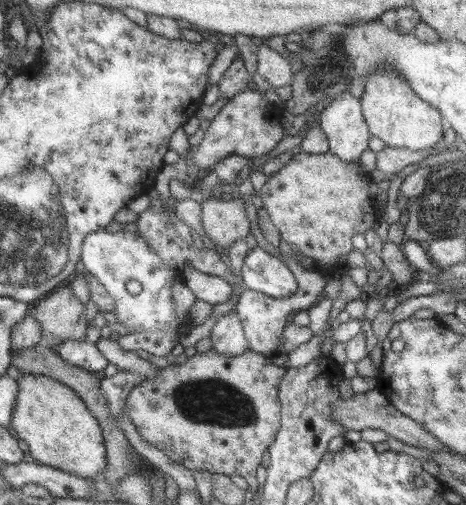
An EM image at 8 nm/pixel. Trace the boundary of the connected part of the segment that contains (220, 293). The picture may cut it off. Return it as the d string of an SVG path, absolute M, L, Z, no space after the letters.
M191 266L183 267L180 273L184 288L191 291L197 300L211 305L219 305L229 300L232 291L230 282L217 276L203 274Z

